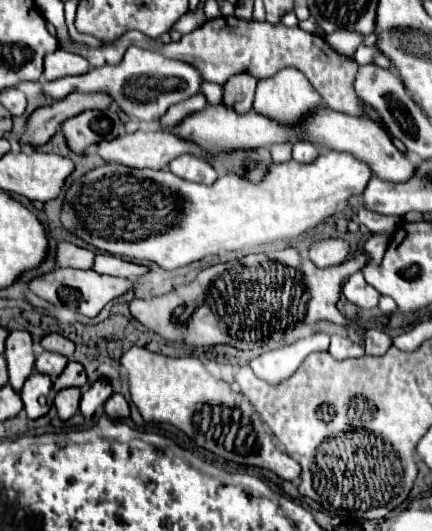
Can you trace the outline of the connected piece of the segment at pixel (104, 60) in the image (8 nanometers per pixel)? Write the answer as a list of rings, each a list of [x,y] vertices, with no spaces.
[[[217,17],[211,21],[205,21],[195,31],[183,35],[179,41],[171,41],[167,45],[159,41],[149,41],[139,31],[127,31],[123,37],[115,39],[113,43],[103,43],[103,47],[91,47],[87,43],[77,43],[75,53],[81,53],[89,59],[93,67],[99,65],[117,65],[127,47],[137,45],[145,47],[149,51],[159,51],[163,57],[187,61],[189,65],[195,65],[199,69],[201,77],[211,83],[227,83],[227,79],[235,73],[247,71],[257,79],[273,77],[285,67],[297,67],[305,73],[305,77],[311,81],[315,91],[321,95],[321,99],[333,107],[335,111],[343,111],[349,115],[363,113],[357,95],[353,89],[353,79],[357,73],[357,63],[351,57],[339,55],[335,49],[329,47],[329,43],[313,33],[303,31],[301,27],[283,27],[283,25],[271,25],[267,21],[243,21],[237,17]]]

